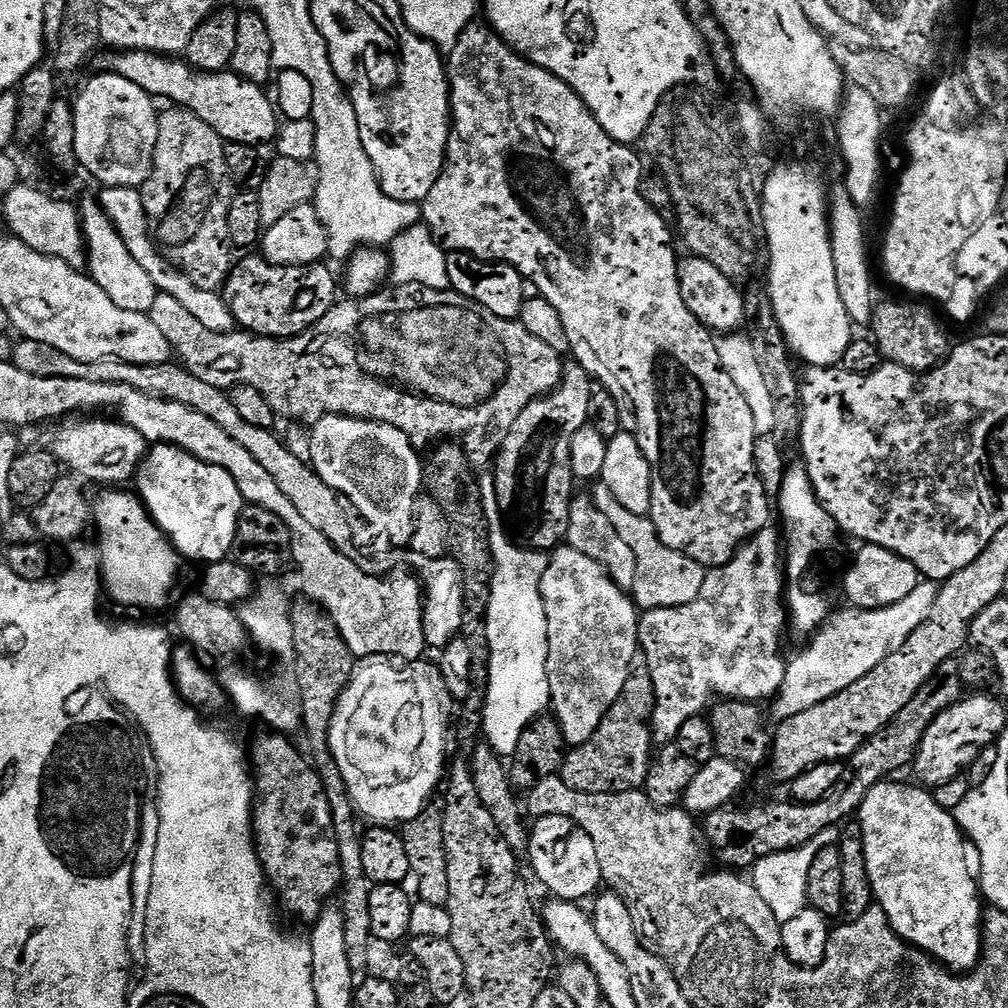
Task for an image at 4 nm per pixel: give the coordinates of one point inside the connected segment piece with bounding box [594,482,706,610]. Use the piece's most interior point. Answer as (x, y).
(665, 579)

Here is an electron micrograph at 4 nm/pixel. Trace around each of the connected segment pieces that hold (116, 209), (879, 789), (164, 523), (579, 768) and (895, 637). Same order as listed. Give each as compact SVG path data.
M118 186L118 196L101 191L98 203L110 218L110 222L117 228L122 241L126 242L126 247L130 250L134 262L138 262L138 266L142 266L142 270L146 270L146 274L150 274L150 282L154 282L157 293L170 298L178 298L178 302L182 302L182 306L186 306L186 310L190 310L190 314L194 314L194 318L198 318L198 322L202 322L202 326L206 326L208 330L231 332L237 327L236 319L230 314L228 304L220 292L198 290L198 286L194 286L194 282L190 282L190 278L186 278L186 274L173 266L168 261L168 257L156 247L152 234L148 230L144 203L137 189Z
M881 782L875 784L871 790L864 795L860 803L858 821L860 820L860 836L864 839L864 868L868 871L868 880L872 883L872 892L876 895L875 903L888 916L892 928L911 947L927 952L933 960L940 961L945 968L963 974L972 971L982 959L982 895L980 888L980 854L976 845L965 836L963 829L956 823L956 817L949 809L938 806L935 795L923 787L911 788L908 784L888 784L892 782Z
M157 443L140 465L134 484L140 487L138 495L148 509L148 515L164 531L165 536L172 541L173 548L185 561L201 560L201 565L207 566L219 560L229 559L238 530L240 511L246 507L246 502L234 478L225 468L202 462L173 444Z
M625 691L614 706L602 718L598 730L584 744L575 745L565 755L564 764L558 773L561 780L579 792L610 794L611 792L635 792L643 789L648 781L648 770L654 761L651 726L654 697L651 691Z
M921 582L902 602L886 608L853 608L848 612L837 611L828 623L811 637L808 649L801 656L792 658L788 665L788 673L782 682L780 691L771 701L773 721L788 720L794 714L802 714L802 710L810 710L810 706L818 706L818 702L826 702L834 694L854 686L858 678L866 678L874 666L878 666L890 654L897 652L930 618L930 612L940 596L940 588L932 582Z

